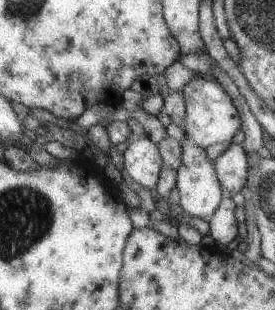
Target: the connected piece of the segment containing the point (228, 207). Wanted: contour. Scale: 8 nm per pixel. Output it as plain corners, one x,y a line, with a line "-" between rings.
223,196
219,208
208,220
210,234
216,243
228,245
238,235
238,224
235,218
237,206
230,196

